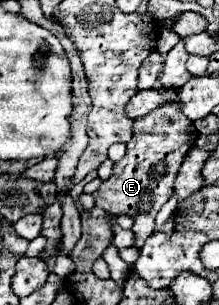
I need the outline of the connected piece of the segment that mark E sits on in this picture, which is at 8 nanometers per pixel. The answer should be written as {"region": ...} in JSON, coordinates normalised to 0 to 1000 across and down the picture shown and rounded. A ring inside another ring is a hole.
{"region":[[[758,338],[694,370],[630,384],[603,416],[603,456],[575,469],[575,508],[521,534],[502,587],[466,593],[457,620],[429,633],[447,679],[511,705],[594,705],[612,718],[612,777],[621,816],[648,816],[667,777],[703,757],[703,718],[731,679],[795,633],[795,587],[822,561],[822,541],[849,502],[877,489],[904,430],[877,397],[822,370],[813,338]]]}

